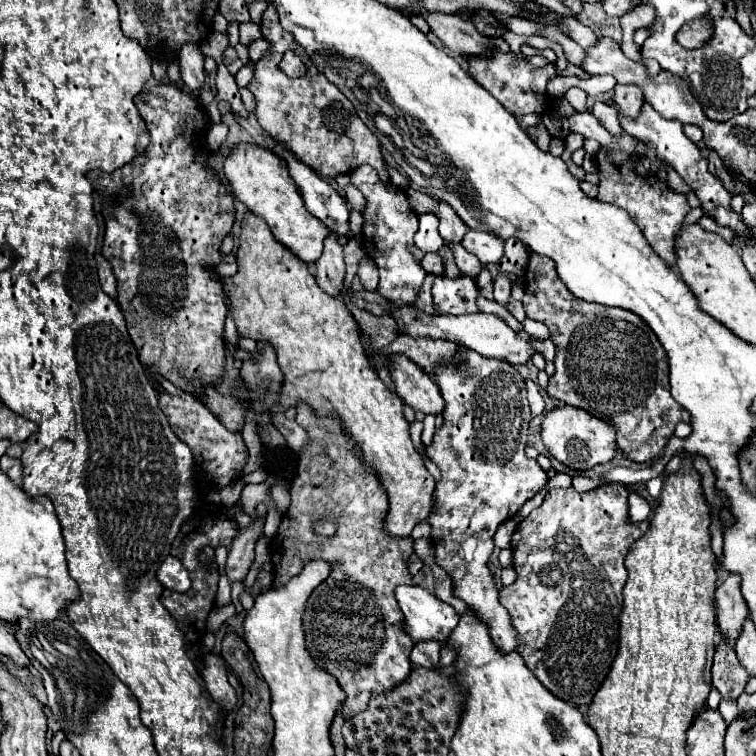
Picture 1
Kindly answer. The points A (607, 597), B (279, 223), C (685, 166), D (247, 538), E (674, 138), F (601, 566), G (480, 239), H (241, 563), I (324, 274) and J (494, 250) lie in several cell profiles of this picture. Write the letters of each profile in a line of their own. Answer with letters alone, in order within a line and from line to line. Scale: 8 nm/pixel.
A F
B
C E
D H
G J
I

